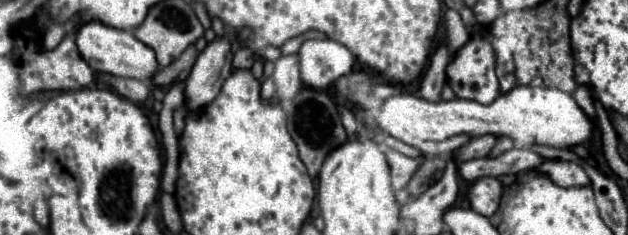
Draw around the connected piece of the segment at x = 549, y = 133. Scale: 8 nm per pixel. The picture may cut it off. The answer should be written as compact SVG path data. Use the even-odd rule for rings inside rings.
M516 85L490 105L480 105L466 99L432 103L412 93L398 93L384 101L380 111L380 127L392 137L416 147L424 155L452 155L470 139L488 133L496 137L510 137L516 145L546 145L558 149L588 143L592 137L592 121L582 113L570 93L552 87L526 85Z

